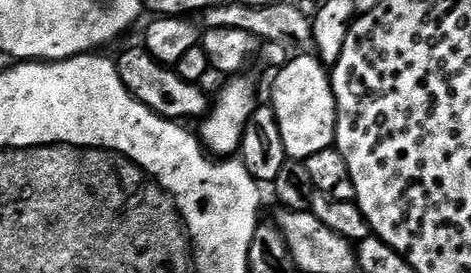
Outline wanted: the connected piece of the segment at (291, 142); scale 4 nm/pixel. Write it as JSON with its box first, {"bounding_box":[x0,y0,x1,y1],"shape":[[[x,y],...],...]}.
{"bounding_box":[271,55,337,162],"shape":[[[293,55],[276,70],[271,104],[283,134],[286,158],[304,162],[318,151],[334,148],[337,140],[337,104],[331,73],[316,55]]]}

